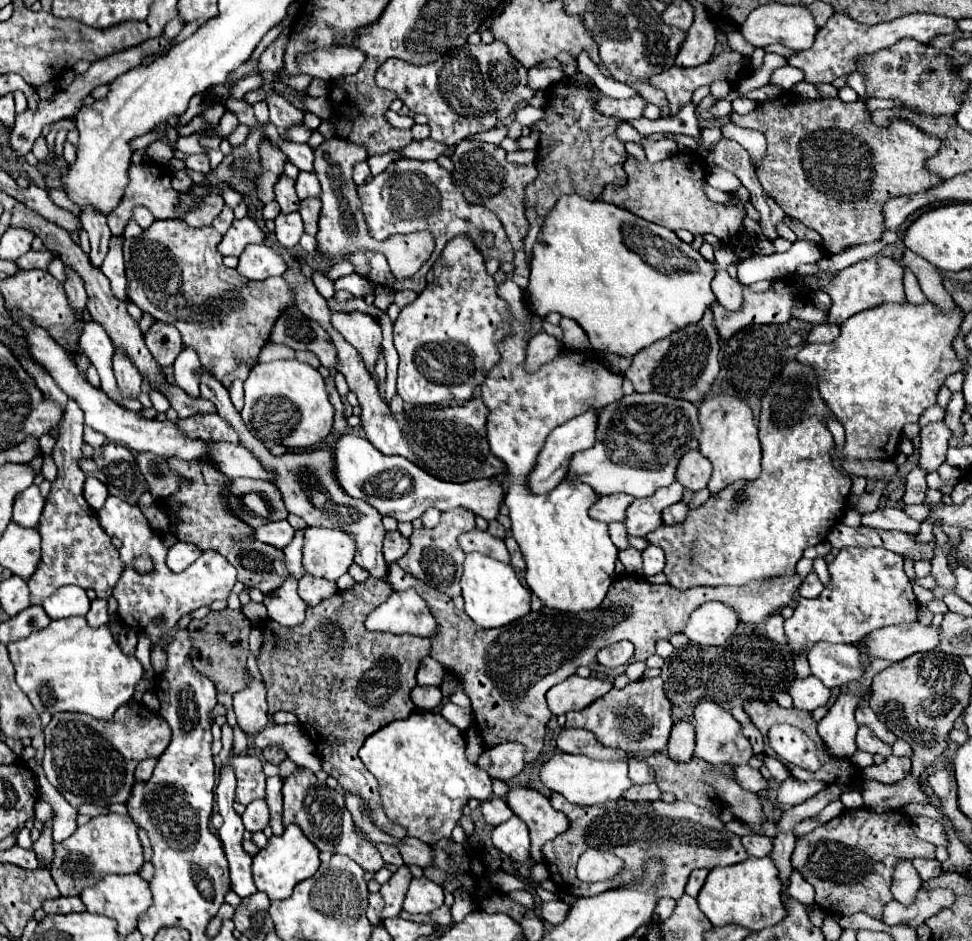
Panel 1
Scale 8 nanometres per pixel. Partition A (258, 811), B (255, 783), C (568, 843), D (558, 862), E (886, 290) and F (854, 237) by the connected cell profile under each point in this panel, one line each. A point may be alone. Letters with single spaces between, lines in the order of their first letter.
A
B
C D
E
F

